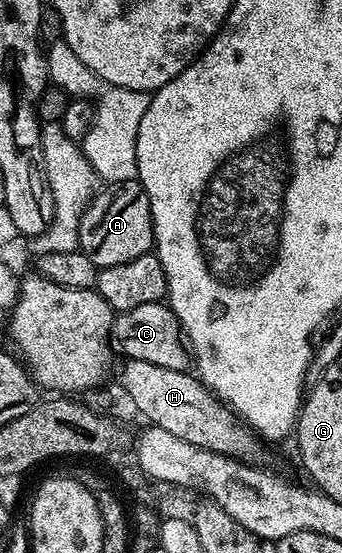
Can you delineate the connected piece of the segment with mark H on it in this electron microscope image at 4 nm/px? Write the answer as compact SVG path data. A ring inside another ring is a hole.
M143 359L126 360L124 364L121 369L121 385L125 388L130 403L146 417L149 425L163 431L171 431L171 435L178 439L187 439L187 443L195 443L195 447L203 447L212 453L222 453L224 457L236 457L246 463L254 460L258 438L244 424L239 423L238 418L205 388L192 372L180 373L167 367L155 367L155 363L147 363Z

